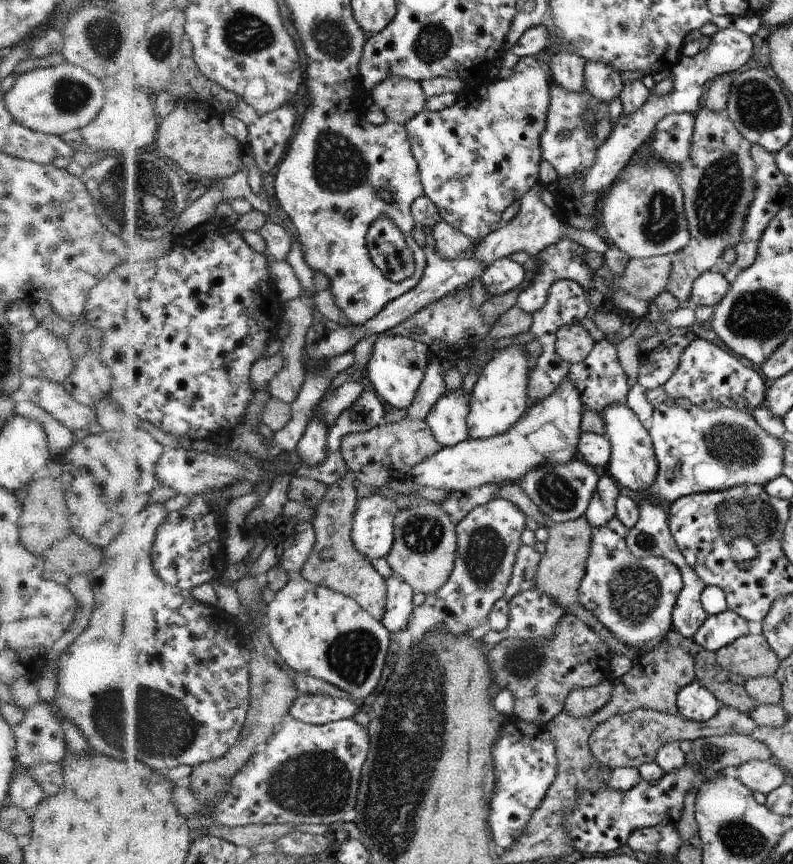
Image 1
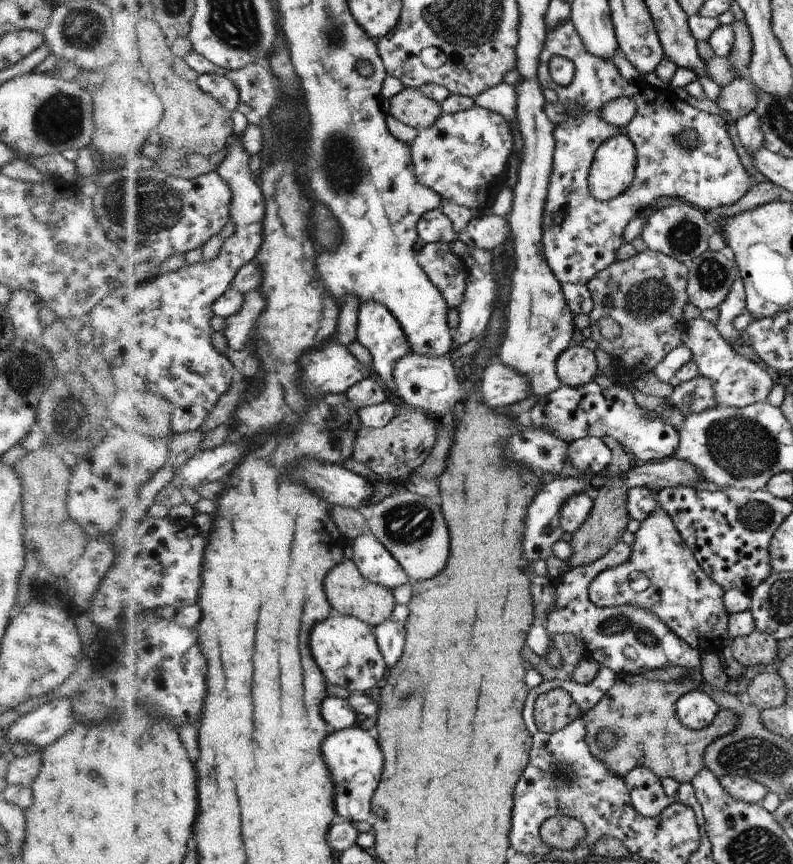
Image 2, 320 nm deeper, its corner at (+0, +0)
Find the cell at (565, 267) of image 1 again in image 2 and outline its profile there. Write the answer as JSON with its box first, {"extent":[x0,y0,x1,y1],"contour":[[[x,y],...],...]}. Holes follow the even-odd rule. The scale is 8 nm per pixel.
{"extent":[537,17,752,285],"contour":[[[568,17],[564,22],[558,23],[557,29],[550,29],[549,33],[546,35],[545,38],[545,46],[542,49],[541,56],[540,56],[540,65],[537,68],[537,77],[539,78],[540,82],[545,85],[550,85],[556,91],[556,94],[559,96],[560,100],[563,102],[556,101],[555,103],[548,103],[545,104],[545,113],[549,115],[549,119],[555,124],[556,132],[554,132],[553,137],[556,142],[556,152],[553,154],[553,172],[552,176],[549,180],[549,192],[548,198],[545,202],[545,218],[544,218],[544,226],[543,226],[543,237],[542,237],[542,246],[543,251],[545,252],[545,257],[547,258],[547,263],[551,266],[555,277],[561,282],[561,284],[566,283],[580,283],[581,285],[588,284],[588,281],[592,281],[594,277],[597,276],[601,270],[608,268],[610,265],[614,264],[617,260],[616,251],[622,246],[622,243],[625,242],[623,234],[625,231],[626,226],[631,220],[636,220],[642,214],[646,214],[646,210],[650,210],[650,206],[656,203],[658,198],[682,198],[683,201],[690,202],[692,206],[697,206],[699,209],[708,212],[712,210],[712,208],[720,208],[720,206],[732,206],[735,202],[738,202],[746,192],[748,192],[748,188],[750,188],[750,184],[752,184],[752,178],[748,176],[748,172],[742,165],[740,161],[740,157],[738,157],[738,153],[736,153],[736,149],[734,149],[734,144],[732,143],[732,138],[728,133],[728,129],[726,128],[726,121],[717,114],[710,114],[706,113],[690,104],[686,103],[682,99],[678,98],[677,94],[673,90],[673,88],[669,87],[655,87],[650,85],[649,83],[644,82],[643,80],[636,79],[634,81],[628,82],[626,78],[624,78],[616,65],[610,59],[603,59],[598,55],[593,55],[590,51],[587,51],[585,44],[579,34],[577,27],[574,26],[573,20]],[[552,56],[565,56],[567,59],[570,59],[575,66],[575,73],[574,73],[574,80],[565,87],[556,85],[556,84],[549,84],[552,78],[550,78],[550,70],[548,70],[548,62],[550,62],[550,58]],[[618,97],[630,97],[636,103],[636,114],[634,118],[623,127],[615,127],[614,125],[608,124],[606,121],[602,120],[600,108],[604,103],[610,102],[612,99]],[[574,102],[590,102],[595,109],[586,109],[582,110],[581,112],[574,112],[572,108],[569,108],[568,105],[574,104]],[[686,129],[692,129],[693,131],[697,132],[699,136],[699,140],[697,141],[697,146],[692,149],[691,147],[683,147],[679,144],[679,134]],[[616,135],[626,135],[628,138],[634,143],[636,154],[638,161],[636,163],[636,168],[634,169],[634,180],[630,183],[630,186],[622,192],[622,194],[618,194],[618,196],[614,196],[607,201],[598,200],[590,192],[590,184],[588,182],[588,178],[590,177],[590,170],[592,170],[592,164],[596,158],[596,152],[598,148],[604,142],[608,141],[610,137],[615,137]]]}

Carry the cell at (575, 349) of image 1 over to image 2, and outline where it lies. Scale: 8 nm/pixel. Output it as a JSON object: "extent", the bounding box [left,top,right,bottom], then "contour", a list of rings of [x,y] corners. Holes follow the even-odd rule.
{"extent":[557,344,596,387],"contour":[[[578,344],[561,354],[557,361],[557,375],[561,384],[569,387],[583,387],[596,376],[594,351]]]}

